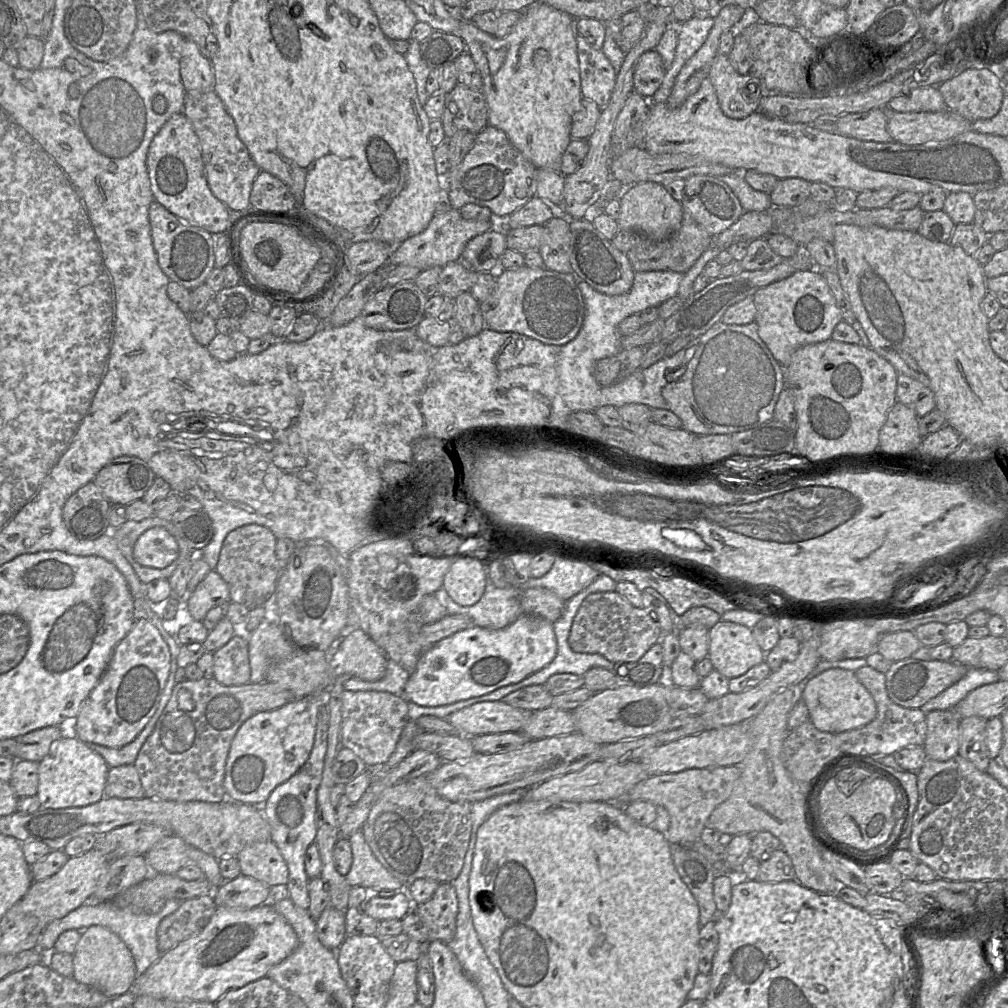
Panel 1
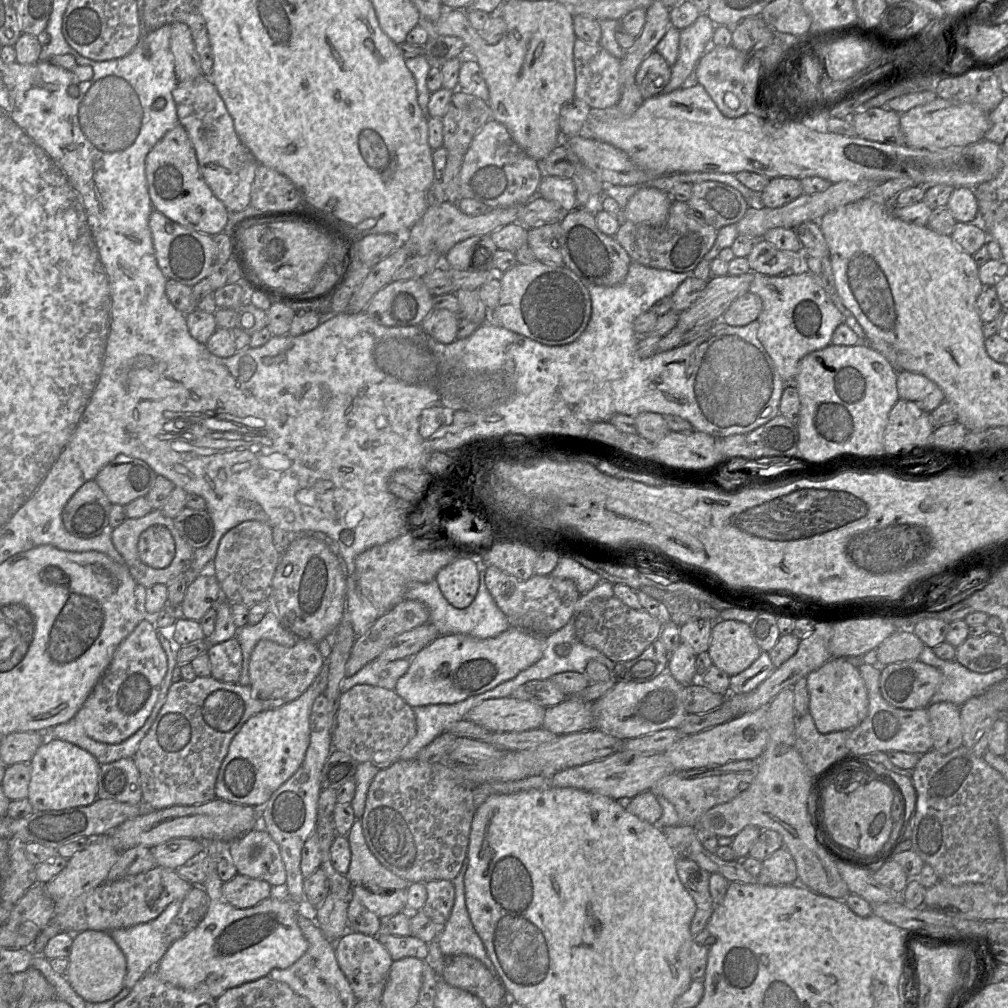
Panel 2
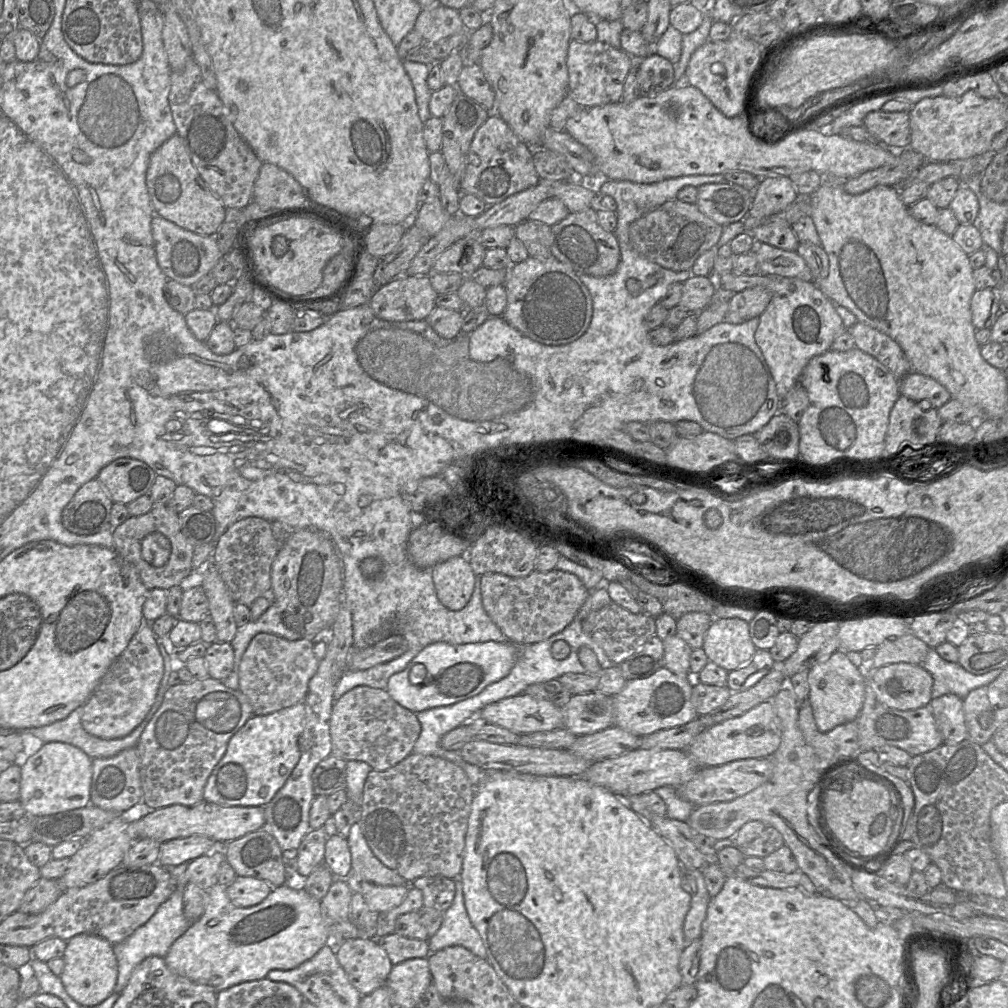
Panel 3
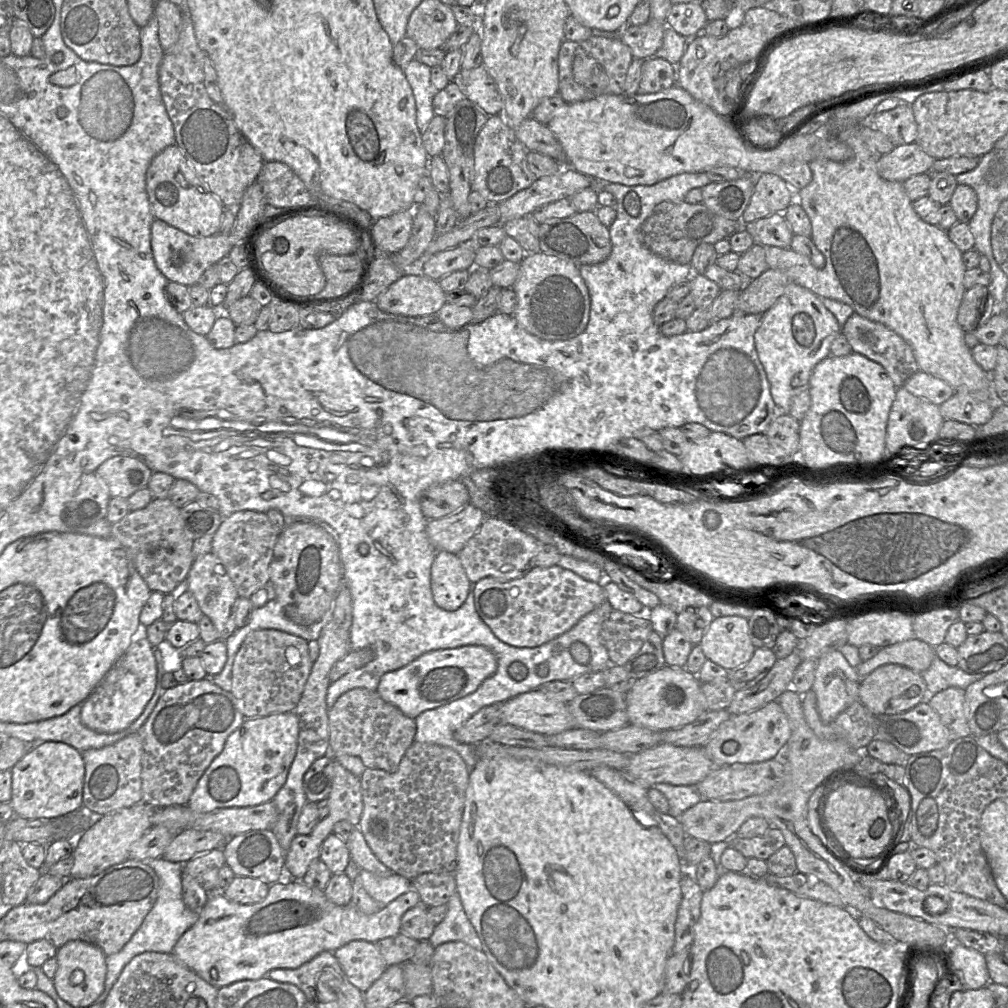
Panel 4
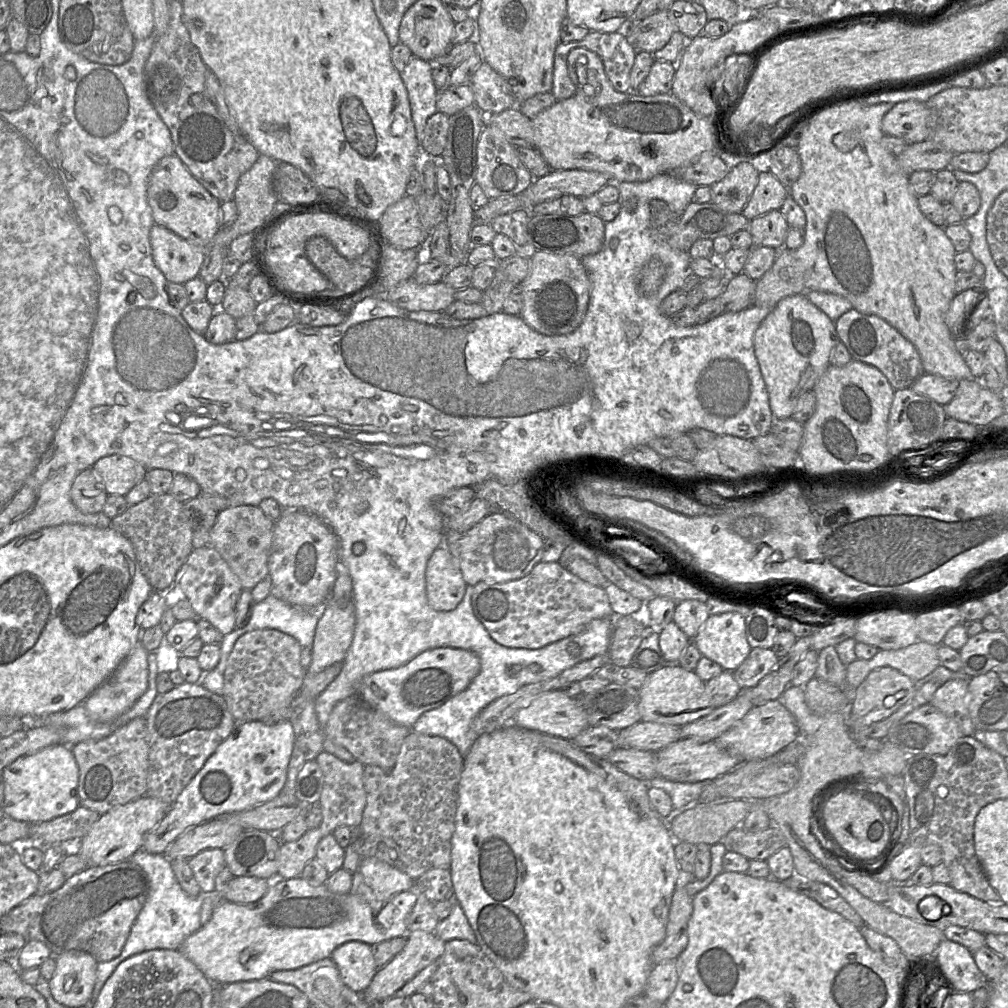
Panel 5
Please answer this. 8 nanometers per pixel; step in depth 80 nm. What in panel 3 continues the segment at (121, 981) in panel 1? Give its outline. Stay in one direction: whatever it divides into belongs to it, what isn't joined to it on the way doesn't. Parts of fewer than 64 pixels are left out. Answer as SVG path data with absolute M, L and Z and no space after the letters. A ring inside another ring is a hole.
M89 934L76 935L67 941L62 959L65 965L60 979L66 992L79 1005L94 1007L114 992L118 965L113 945L106 939Z

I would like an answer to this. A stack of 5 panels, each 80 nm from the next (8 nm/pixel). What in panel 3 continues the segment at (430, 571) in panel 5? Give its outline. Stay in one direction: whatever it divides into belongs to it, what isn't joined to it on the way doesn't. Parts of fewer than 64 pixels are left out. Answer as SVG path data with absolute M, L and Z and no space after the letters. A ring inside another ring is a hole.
M466 555L436 564L432 577L439 601L451 611L462 610L470 601L476 575Z

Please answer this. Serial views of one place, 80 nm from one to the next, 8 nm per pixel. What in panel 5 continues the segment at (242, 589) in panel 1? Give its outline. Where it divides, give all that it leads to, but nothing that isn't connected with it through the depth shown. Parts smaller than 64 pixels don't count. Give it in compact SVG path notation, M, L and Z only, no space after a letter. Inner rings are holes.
M253 505L228 507L217 514L216 522L210 530L210 545L236 574L243 589L252 590L259 582L268 578L274 523L259 506Z

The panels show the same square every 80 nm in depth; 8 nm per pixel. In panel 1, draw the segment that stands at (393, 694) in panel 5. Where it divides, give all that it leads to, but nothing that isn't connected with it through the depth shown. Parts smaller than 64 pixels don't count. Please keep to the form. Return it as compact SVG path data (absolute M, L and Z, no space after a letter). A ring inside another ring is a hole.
M522 615L511 625L498 630L472 626L423 651L403 696L420 706L452 704L518 683L551 663L556 654L553 623L542 617Z

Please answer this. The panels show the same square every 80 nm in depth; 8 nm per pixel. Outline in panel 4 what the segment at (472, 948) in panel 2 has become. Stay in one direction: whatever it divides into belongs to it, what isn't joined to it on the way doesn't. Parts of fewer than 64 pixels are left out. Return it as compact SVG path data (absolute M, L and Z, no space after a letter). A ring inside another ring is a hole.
M455 892L446 905L445 918L435 926L428 939L431 945L436 948L446 942L461 941L482 950L481 941L464 911L459 894Z

